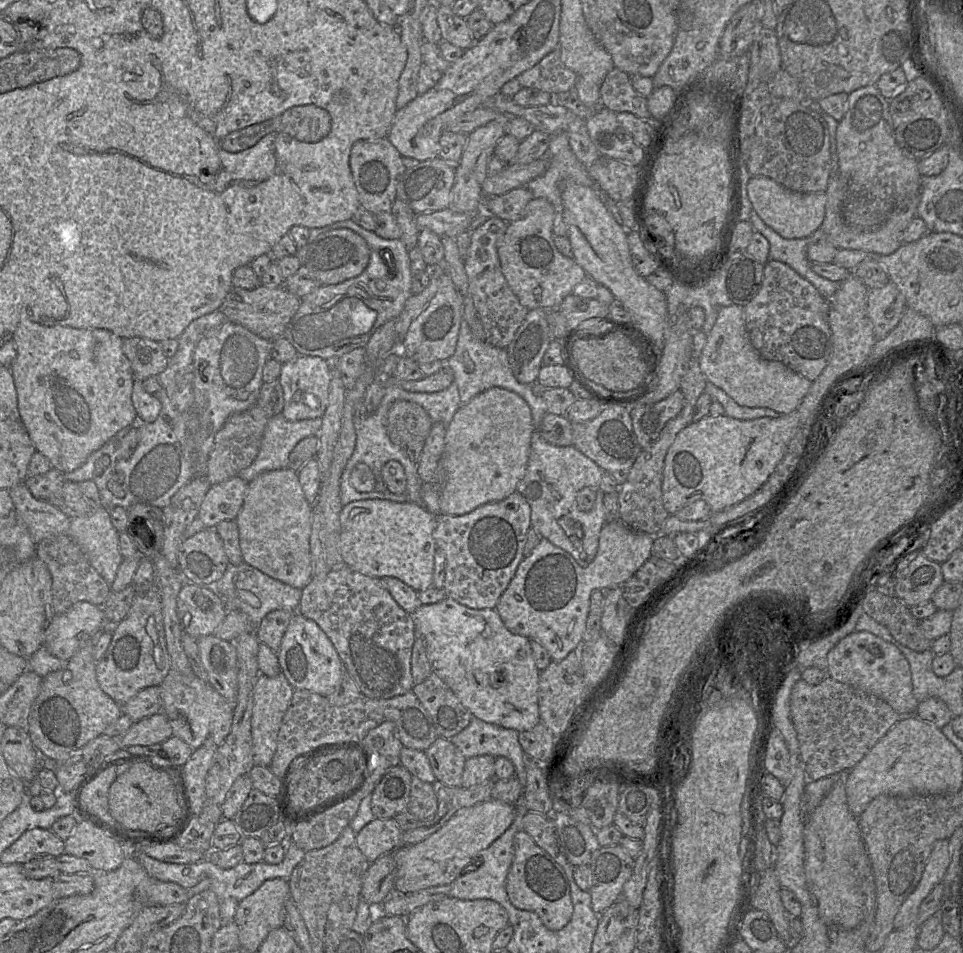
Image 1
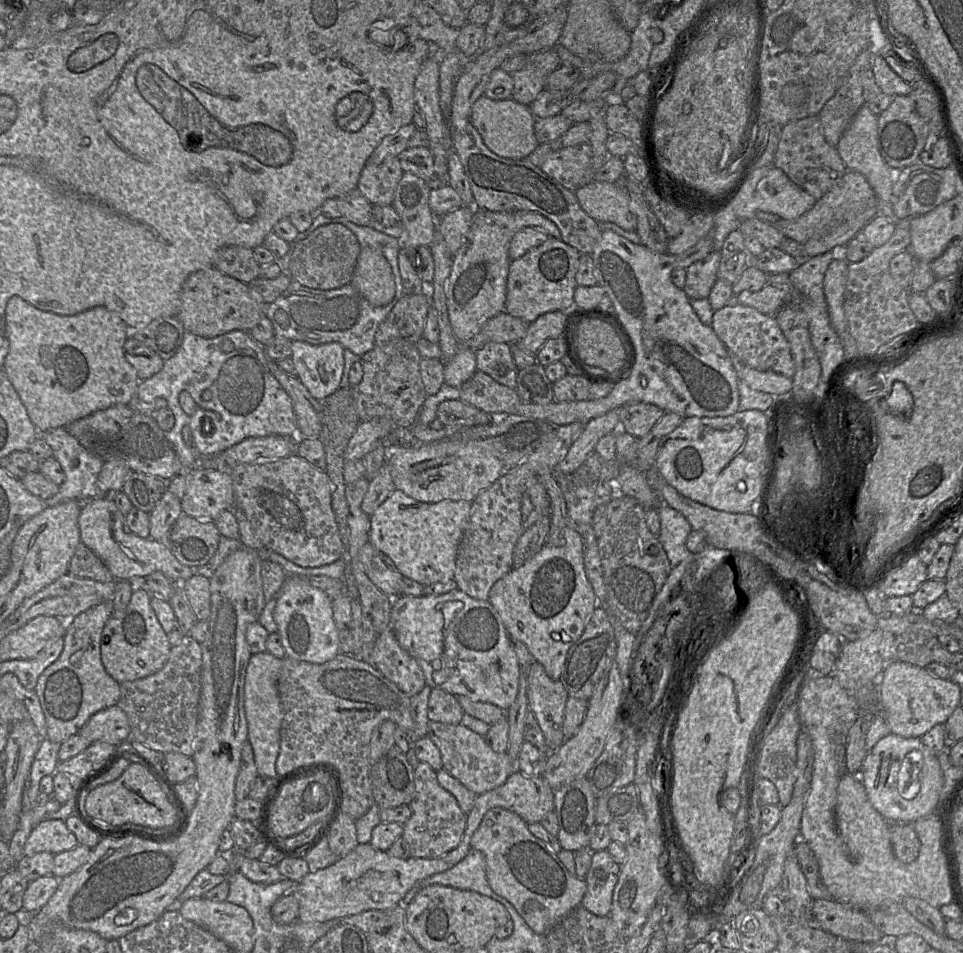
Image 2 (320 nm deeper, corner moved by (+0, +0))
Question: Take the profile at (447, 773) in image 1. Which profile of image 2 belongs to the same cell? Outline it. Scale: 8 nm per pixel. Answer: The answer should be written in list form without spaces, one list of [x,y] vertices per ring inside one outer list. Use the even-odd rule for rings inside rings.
[[[429,721],[427,736],[440,751],[442,768],[476,795],[503,785],[514,771],[519,771],[516,760],[512,760],[507,752],[495,752],[483,736],[461,723],[453,725]]]

